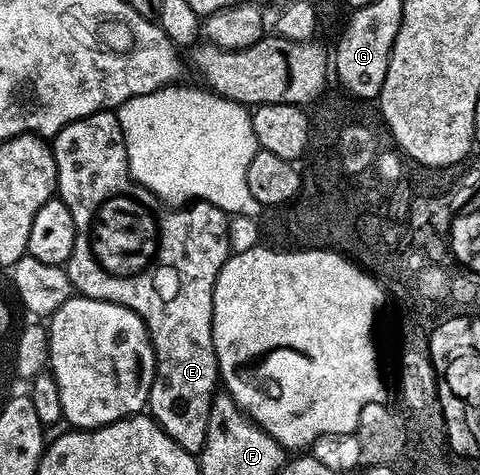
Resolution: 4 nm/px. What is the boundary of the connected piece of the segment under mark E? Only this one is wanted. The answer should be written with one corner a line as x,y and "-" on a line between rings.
100,111
67,125
58,135
52,136
51,146
55,157
55,165
57,166
56,194
65,202
67,209
71,209
71,217
75,221
75,229
77,230
73,252
67,264
69,279
80,294
87,296
89,299
102,299
108,303
123,305
134,311
145,323
145,327
149,331
149,339
153,342
153,356
157,358
153,384
149,390
148,414
152,415
156,423
180,447
199,453
207,441
207,417
211,417
211,401
219,391
219,372
217,358
215,357
215,345
213,344
213,290
215,289
215,281
219,277
219,269
231,254
231,248
229,248
230,216
215,205
200,201
190,202
180,209
166,209
159,202
156,195
152,195
143,185
135,182
129,172
123,129
113,111

